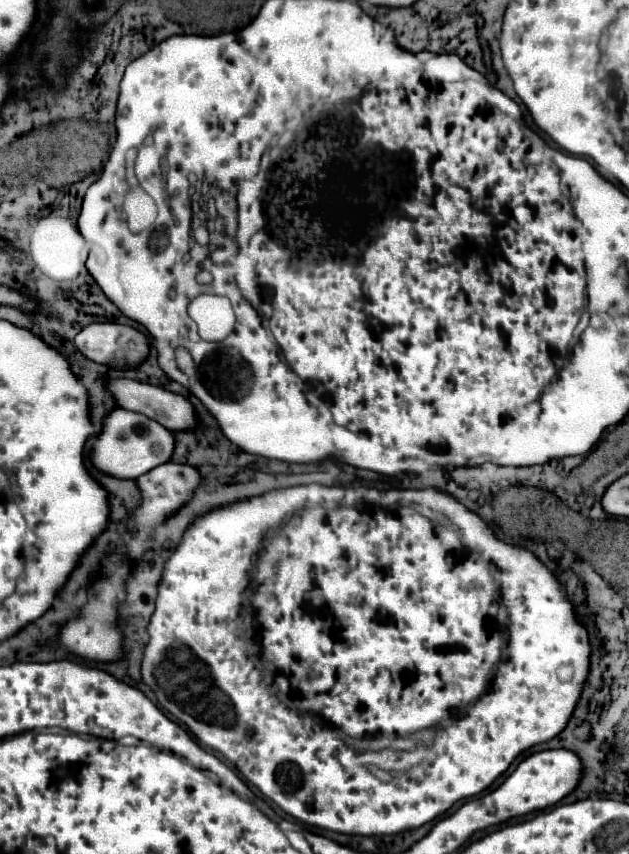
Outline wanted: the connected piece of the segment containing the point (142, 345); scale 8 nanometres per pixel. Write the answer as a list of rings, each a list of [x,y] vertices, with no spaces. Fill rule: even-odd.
[[[93,323],[75,337],[77,349],[91,361],[125,369],[137,367],[149,353],[147,337],[119,323]]]

